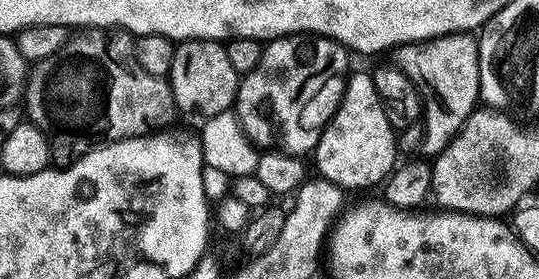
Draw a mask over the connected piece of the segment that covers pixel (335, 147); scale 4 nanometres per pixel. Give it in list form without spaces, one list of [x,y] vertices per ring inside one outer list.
[[[369,70],[356,71],[347,78],[340,105],[312,152],[317,174],[343,189],[381,184],[400,159],[396,127],[390,124],[391,112],[376,89],[373,74]]]

